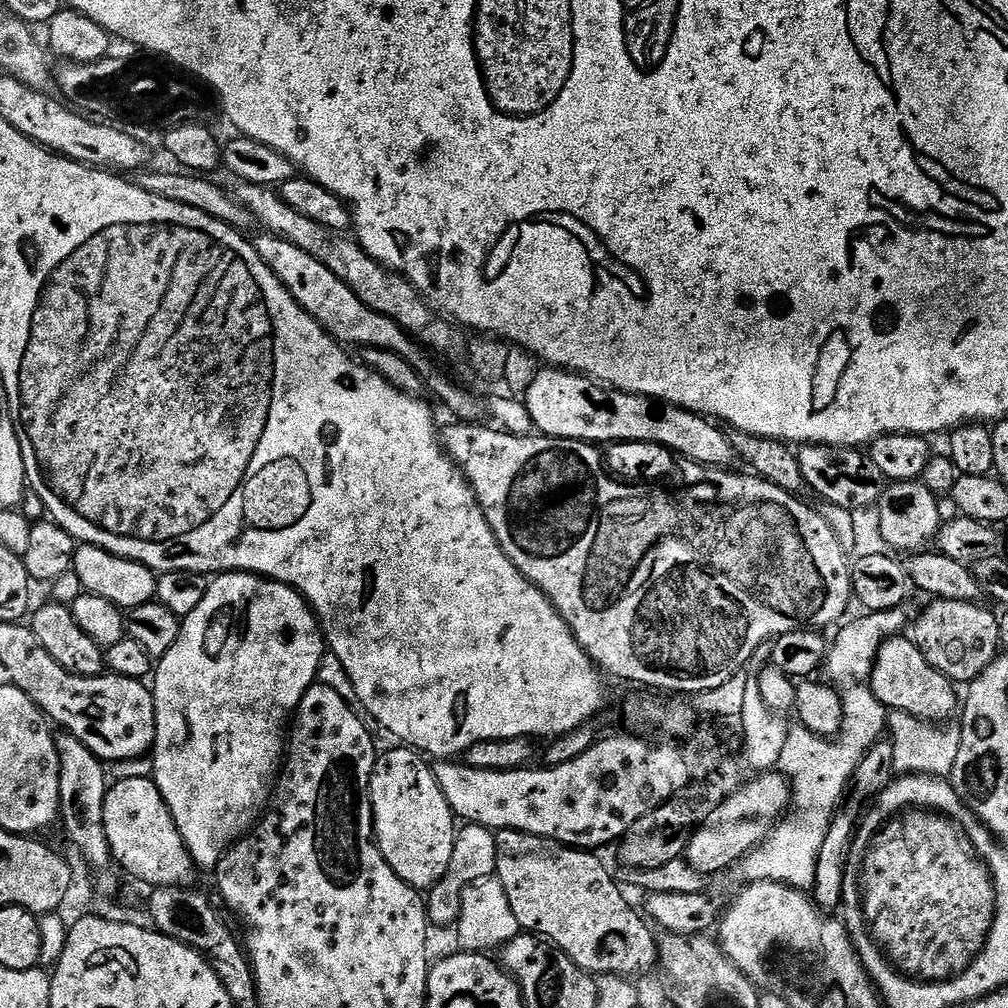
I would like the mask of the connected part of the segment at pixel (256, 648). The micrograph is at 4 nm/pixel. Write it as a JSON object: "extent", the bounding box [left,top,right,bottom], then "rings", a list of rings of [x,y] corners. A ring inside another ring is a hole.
{"extent":[150,572,326,869],"rings":[[[225,572],[209,583],[206,598],[198,602],[197,608],[189,616],[183,617],[178,642],[170,646],[166,655],[159,657],[154,668],[154,679],[150,684],[156,715],[156,741],[153,742],[150,753],[151,778],[156,781],[156,786],[173,815],[177,829],[192,856],[192,863],[197,869],[215,869],[225,852],[259,821],[267,809],[286,756],[286,725],[302,702],[306,690],[310,690],[313,684],[317,683],[320,663],[325,654],[326,641],[320,630],[320,622],[316,619],[315,612],[308,607],[308,601],[299,592],[295,592],[288,584],[280,584],[276,580],[269,580],[251,572]]]}

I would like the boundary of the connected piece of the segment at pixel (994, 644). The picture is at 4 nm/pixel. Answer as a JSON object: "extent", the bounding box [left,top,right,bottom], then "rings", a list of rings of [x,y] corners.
{"extent":[914,599,1001,685],"rings":[[[933,599],[929,604],[932,605],[916,620],[914,639],[918,650],[922,650],[926,662],[934,666],[934,670],[957,685],[967,685],[978,678],[978,674],[982,674],[1001,651],[997,613],[987,612],[977,603]]]}

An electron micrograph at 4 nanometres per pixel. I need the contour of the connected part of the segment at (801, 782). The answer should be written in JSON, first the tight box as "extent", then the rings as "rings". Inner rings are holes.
{"extent":[720,685,888,894],"rings":[[[849,685],[841,695],[841,702],[844,718],[836,737],[815,736],[801,724],[790,726],[776,768],[789,780],[796,816],[783,817],[763,843],[721,873],[720,880],[724,883],[740,888],[770,881],[805,894],[811,893],[818,854],[829,832],[829,822],[844,797],[844,790],[859,762],[887,731],[888,709],[878,702],[871,687]]]}

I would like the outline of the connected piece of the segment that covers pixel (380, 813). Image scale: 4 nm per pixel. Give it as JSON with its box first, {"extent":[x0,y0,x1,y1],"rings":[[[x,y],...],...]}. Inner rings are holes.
{"extent":[368,746,458,890],"rings":[[[407,746],[395,747],[377,755],[372,771],[368,787],[372,830],[380,853],[394,874],[412,888],[428,890],[444,877],[450,866],[458,820],[452,815],[433,769],[424,765],[425,757]]]}

